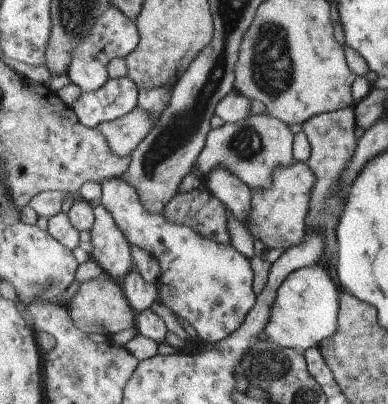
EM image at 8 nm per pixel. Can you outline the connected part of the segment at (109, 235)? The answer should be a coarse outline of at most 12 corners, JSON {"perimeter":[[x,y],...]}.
{"perimeter":[[93,205],[90,257],[121,282],[134,266],[131,244],[115,216]]}

